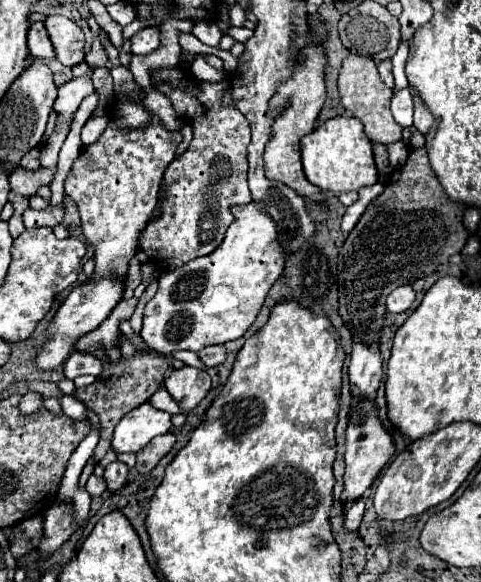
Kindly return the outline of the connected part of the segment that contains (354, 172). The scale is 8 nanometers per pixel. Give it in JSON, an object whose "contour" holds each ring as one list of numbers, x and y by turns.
{"contour":[[340,115,328,119,320,127,316,127,310,135,302,137,300,149,302,149,302,165,308,181,322,191,332,191,332,193,358,191,378,181,372,143,364,133,362,121,356,117]]}

